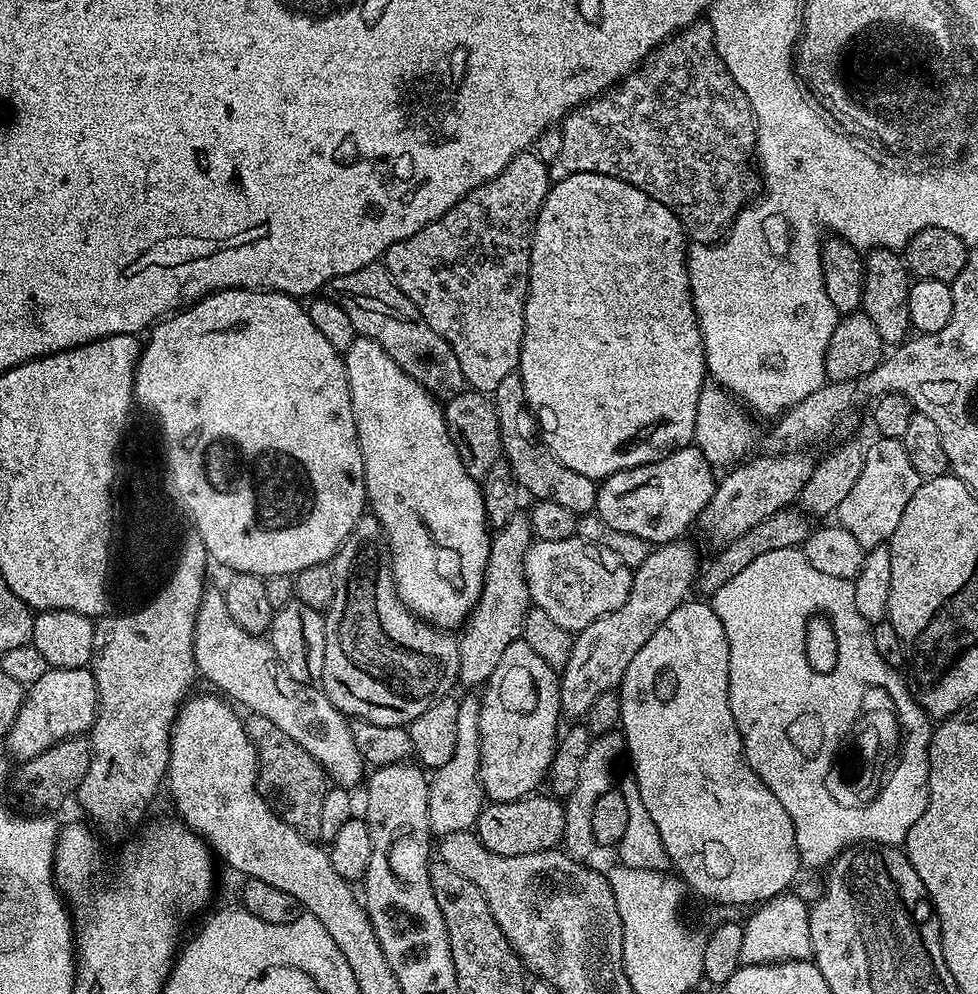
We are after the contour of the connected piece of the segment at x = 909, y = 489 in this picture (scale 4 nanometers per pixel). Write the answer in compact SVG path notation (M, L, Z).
M876 438L872 445L869 443L865 447L864 465L862 474L858 474L858 482L854 482L850 494L842 498L838 509L839 527L850 530L866 550L887 545L894 530L898 530L898 522L920 483L922 477L910 463L910 454L906 454L903 439Z

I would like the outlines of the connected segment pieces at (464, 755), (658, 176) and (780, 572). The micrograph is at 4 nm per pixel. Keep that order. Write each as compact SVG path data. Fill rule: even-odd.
M468 694L458 706L458 743L446 766L435 769L428 782L428 827L437 837L451 832L467 832L486 806L484 787L480 784L480 696Z
M701 18L694 24L689 24L687 28L681 28L676 35L671 36L669 40L659 44L652 53L640 63L640 67L629 75L625 76L620 83L602 93L601 96L595 96L593 100L586 100L577 106L573 112L569 112L562 121L564 133L562 134L562 154L550 165L550 176L553 181L564 180L574 174L586 174L587 172L597 172L618 178L622 182L630 182L630 186L638 186L650 198L662 202L674 213L680 220L689 241L697 244L717 243L731 228L732 223L736 221L736 216L749 203L752 192L752 176L754 180L754 153L756 150L756 119L754 110L742 94L738 82L727 69L726 62L719 56L715 46L714 30L707 19Z
M783 548L782 550L770 550L770 554L762 554L762 558L754 558L754 562L750 562L750 566L746 566L746 570L742 570L742 574L734 574L734 578L730 578L730 582L726 582L726 586L722 586L722 590L718 590L710 598L714 614L718 614L718 618L722 622L722 630L726 630L726 642L730 650L728 697L730 698L730 710L734 714L734 722L738 726L738 734L742 738L744 757L750 762L754 774L758 774L758 778L772 791L774 798L778 798L778 802L782 802L782 810L786 810L786 814L790 814L790 822L794 822L794 838L800 851L801 865L808 867L809 864L812 868L822 867L821 869L823 869L825 866L831 865L832 861L845 848L859 846L865 842L893 846L903 845L910 826L914 826L914 822L918 822L918 818L922 818L928 805L928 747L932 741L933 725L930 723L929 716L922 711L920 705L916 703L916 699L913 698L912 689L906 683L905 677L897 669L891 668L884 662L882 655L875 652L869 621L864 620L862 614L858 614L858 606L854 606L855 589L856 585L853 581L830 578L830 574L822 574L822 570L814 570L814 566L810 566L806 554L800 548ZM874 700L876 702L888 700L896 708L904 726L908 728L906 740L904 740L906 746L904 746L902 762L900 762L896 774L890 778L872 778L872 774L868 774L866 770L849 770L848 766L854 766L854 762L847 762L847 764L837 764L836 762L838 746L846 744L846 738L852 734L852 730L856 726L860 726L860 722L864 722L862 710L868 706L868 702L874 702Z

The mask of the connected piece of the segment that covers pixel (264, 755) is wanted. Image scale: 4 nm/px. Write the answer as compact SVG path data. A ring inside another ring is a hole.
M249 715L246 720L248 737L260 759L259 783L266 789L266 795L277 814L306 839L315 841L322 826L322 798L328 792L330 781L324 767L313 756L306 754L290 734L278 730L270 718Z

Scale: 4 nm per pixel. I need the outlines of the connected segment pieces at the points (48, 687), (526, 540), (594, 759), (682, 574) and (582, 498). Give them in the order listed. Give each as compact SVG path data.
M91 667L74 670L49 668L46 674L42 674L42 678L38 678L38 682L27 685L18 718L14 718L6 733L7 751L15 759L17 756L17 761L23 762L42 755L58 742L83 737L92 727L97 702L98 690Z
M524 514L510 518L510 522L506 522L506 526L502 526L491 537L491 542L482 594L466 621L468 632L461 631L458 636L460 642L459 683L465 684L468 690L476 690L487 684L490 674L494 674L494 666L502 662L502 654L506 654L506 649L515 640L521 639L526 614L529 608L533 607L524 573L526 554L534 542L531 519Z
M619 731L607 732L595 737L586 754L586 762L582 764L581 776L578 777L578 786L574 786L571 796L563 801L564 813L566 814L566 830L562 841L563 851L574 859L584 862L589 858L592 851L597 851L598 845L594 838L594 806L602 794L613 791L618 777L621 775L620 759L626 756L624 738Z
M681 538L670 544L653 547L652 553L632 573L632 585L626 602L618 610L590 622L575 633L570 662L559 673L560 711L565 717L587 717L590 706L603 692L613 691L626 674L626 666L634 654L646 646L650 634L674 614L674 610L689 599L688 587L693 587L698 576L696 552Z
M514 371L502 382L498 382L498 390L494 394L498 426L500 427L500 447L503 459L507 460L514 478L521 489L528 492L536 500L558 502L558 506L566 506L566 510L577 514L592 514L596 510L597 481L586 478L586 474L578 474L570 470L570 466L562 466L558 458L544 445L538 435L536 421L528 408L526 390L522 386L519 371Z

